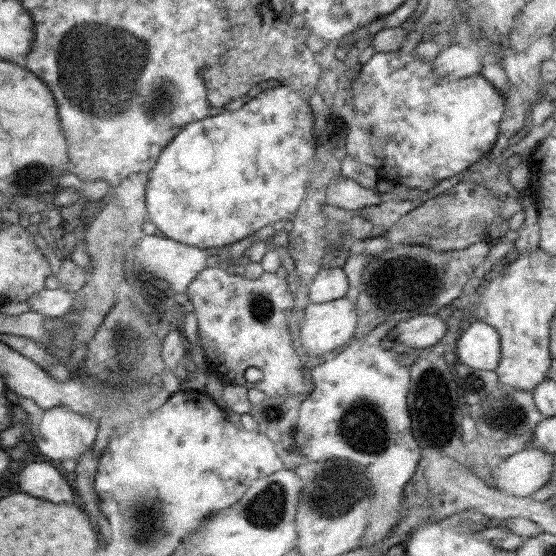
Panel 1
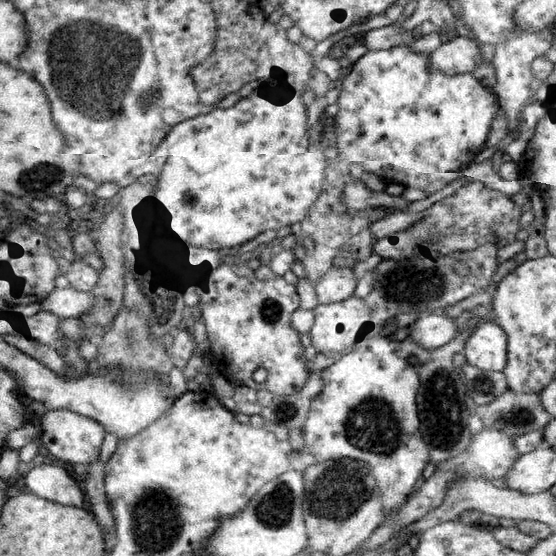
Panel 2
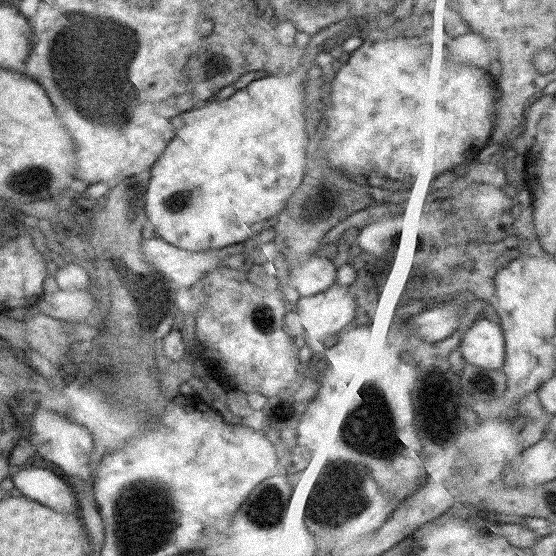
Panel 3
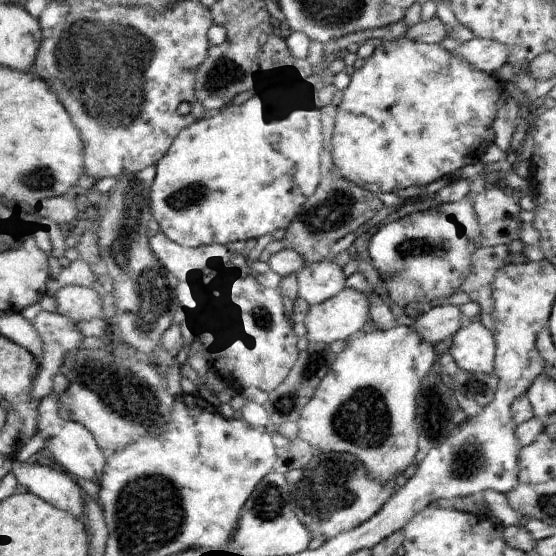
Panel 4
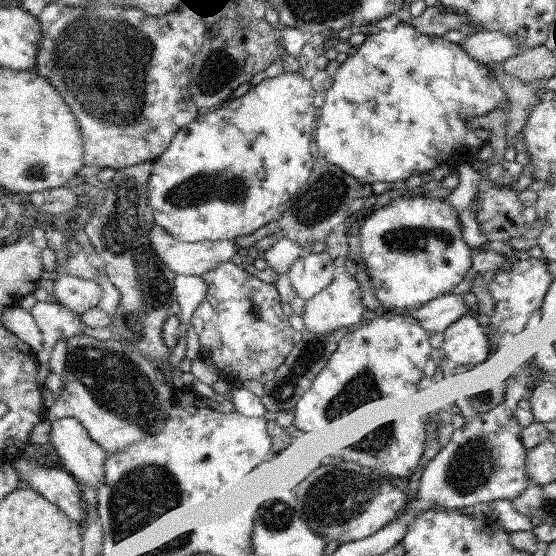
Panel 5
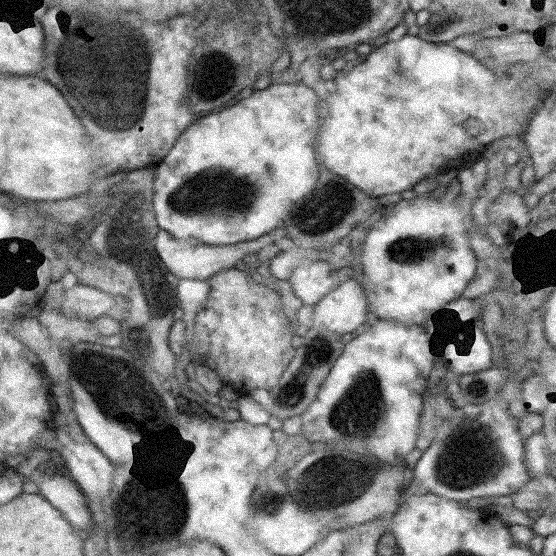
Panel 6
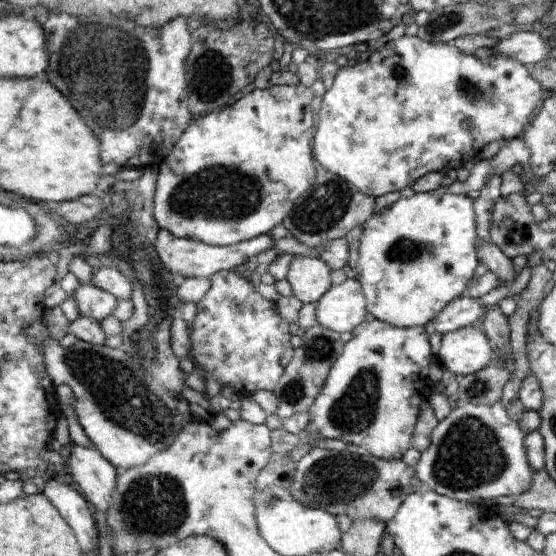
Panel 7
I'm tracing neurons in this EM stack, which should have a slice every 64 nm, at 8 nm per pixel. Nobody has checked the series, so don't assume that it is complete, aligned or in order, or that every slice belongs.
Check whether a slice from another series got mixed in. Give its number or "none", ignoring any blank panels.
none

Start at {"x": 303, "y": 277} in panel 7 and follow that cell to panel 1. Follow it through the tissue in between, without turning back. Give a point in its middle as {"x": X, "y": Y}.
{"x": 330, "y": 286}

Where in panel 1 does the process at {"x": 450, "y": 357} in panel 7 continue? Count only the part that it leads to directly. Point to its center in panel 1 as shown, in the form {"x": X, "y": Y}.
{"x": 480, "y": 347}

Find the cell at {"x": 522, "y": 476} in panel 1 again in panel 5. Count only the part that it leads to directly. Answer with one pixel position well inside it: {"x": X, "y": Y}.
{"x": 543, "y": 463}

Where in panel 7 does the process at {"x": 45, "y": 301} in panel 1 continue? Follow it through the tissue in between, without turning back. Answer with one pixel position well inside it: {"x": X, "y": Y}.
{"x": 92, "y": 302}

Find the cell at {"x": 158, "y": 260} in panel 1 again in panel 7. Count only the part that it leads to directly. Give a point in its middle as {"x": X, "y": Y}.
{"x": 190, "y": 258}

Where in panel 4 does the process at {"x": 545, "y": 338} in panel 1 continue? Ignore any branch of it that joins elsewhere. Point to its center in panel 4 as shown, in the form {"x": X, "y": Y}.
{"x": 482, "y": 454}

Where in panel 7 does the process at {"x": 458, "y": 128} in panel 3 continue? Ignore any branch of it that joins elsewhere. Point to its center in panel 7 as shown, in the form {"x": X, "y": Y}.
{"x": 415, "y": 108}

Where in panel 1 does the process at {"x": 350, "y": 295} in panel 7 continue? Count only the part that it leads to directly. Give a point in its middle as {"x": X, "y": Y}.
{"x": 325, "y": 329}

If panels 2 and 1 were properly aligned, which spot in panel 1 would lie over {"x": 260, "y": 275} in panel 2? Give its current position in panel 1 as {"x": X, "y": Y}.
{"x": 252, "y": 274}

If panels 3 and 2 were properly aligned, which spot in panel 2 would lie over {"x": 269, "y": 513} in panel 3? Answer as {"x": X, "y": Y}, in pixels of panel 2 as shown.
{"x": 279, "y": 510}

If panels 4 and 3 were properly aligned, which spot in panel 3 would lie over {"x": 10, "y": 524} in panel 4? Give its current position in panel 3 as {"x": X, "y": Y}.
{"x": 7, "y": 527}

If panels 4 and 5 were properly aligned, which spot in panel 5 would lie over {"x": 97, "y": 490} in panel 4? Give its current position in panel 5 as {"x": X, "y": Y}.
{"x": 93, "y": 485}

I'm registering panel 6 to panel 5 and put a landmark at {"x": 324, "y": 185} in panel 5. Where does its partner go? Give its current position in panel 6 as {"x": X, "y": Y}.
{"x": 332, "y": 197}

